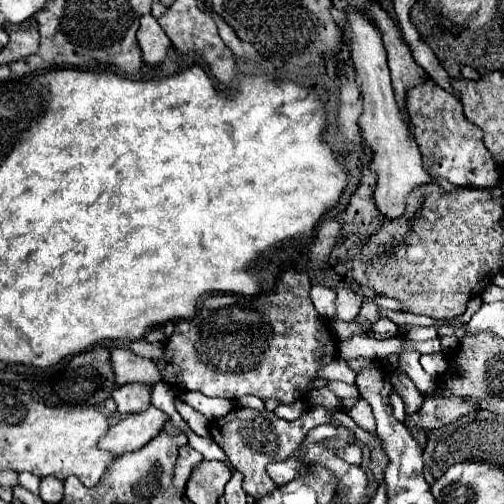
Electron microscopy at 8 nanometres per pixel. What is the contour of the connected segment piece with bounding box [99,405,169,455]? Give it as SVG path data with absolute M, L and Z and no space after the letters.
M151 405L143 413L127 415L119 423L115 423L105 435L105 439L99 441L99 445L101 449L109 449L119 455L141 449L143 445L147 445L153 437L161 433L167 421L169 421L169 415Z

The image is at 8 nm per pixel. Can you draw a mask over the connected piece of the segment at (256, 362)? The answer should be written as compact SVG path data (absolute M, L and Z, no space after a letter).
M275 287L257 297L211 295L201 303L199 313L201 317L197 319L175 323L175 333L167 341L165 355L155 359L163 381L179 391L199 391L209 397L225 399L255 395L263 401L277 399L279 403L289 405L307 393L317 369L337 357L335 339L331 343L329 337L323 337L323 319L315 311L305 287Z

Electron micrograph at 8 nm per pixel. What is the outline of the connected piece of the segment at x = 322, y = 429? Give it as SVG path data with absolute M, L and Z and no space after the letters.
M319 425L309 432L309 441L319 441L319 439L331 439L335 437L337 431L331 425Z

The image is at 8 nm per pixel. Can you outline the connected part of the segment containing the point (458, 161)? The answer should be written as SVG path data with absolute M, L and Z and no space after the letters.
M427 79L423 85L407 93L407 113L423 163L433 177L445 177L455 185L471 189L491 189L499 183L499 171L493 165L493 155L483 145L481 129L465 119L461 103L435 81Z

